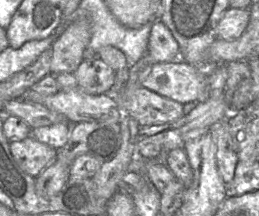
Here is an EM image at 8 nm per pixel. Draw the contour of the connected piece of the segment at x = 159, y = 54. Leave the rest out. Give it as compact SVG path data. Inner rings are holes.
M154 21L148 39L147 53L152 62L165 63L179 59L179 46L168 27Z

